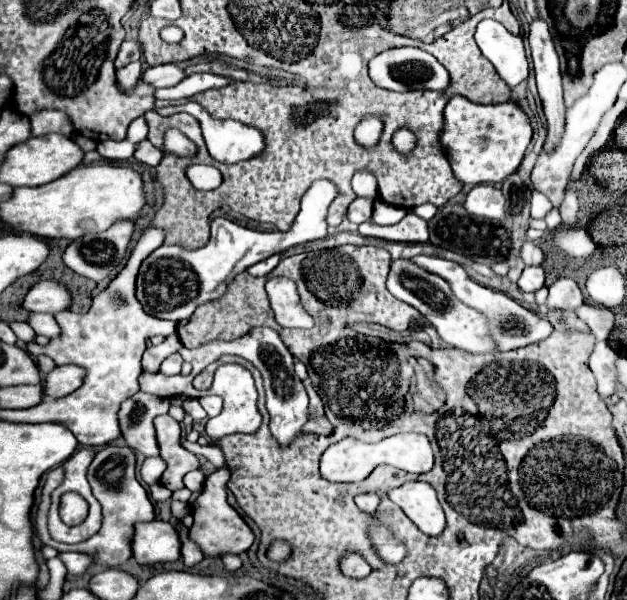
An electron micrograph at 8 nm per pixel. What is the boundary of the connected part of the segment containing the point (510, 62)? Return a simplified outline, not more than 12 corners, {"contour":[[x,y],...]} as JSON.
{"contour":[[484,20],[476,42],[514,88],[528,78],[522,36]]}

